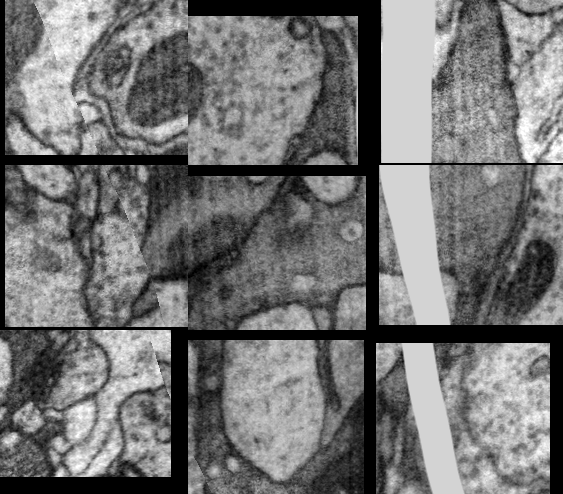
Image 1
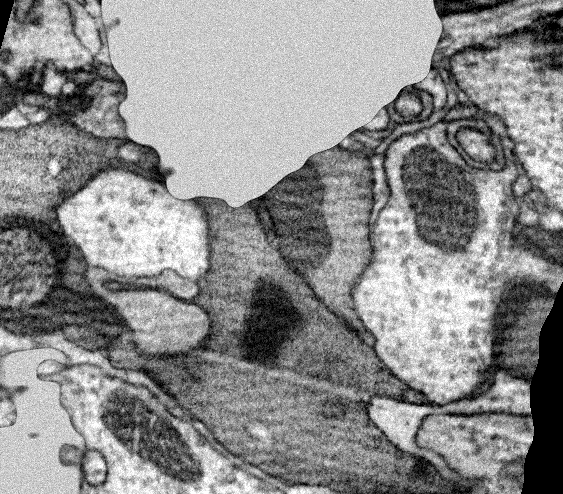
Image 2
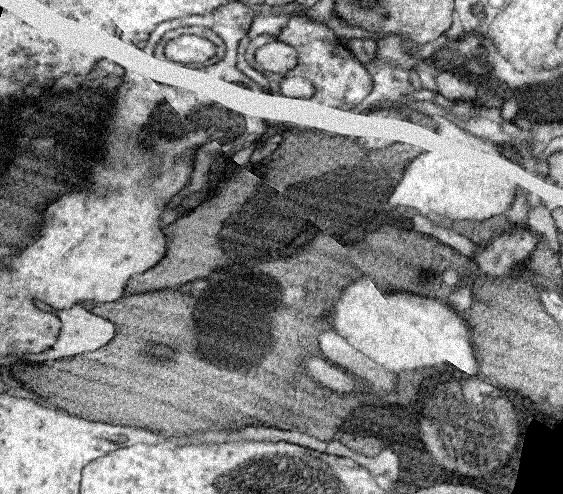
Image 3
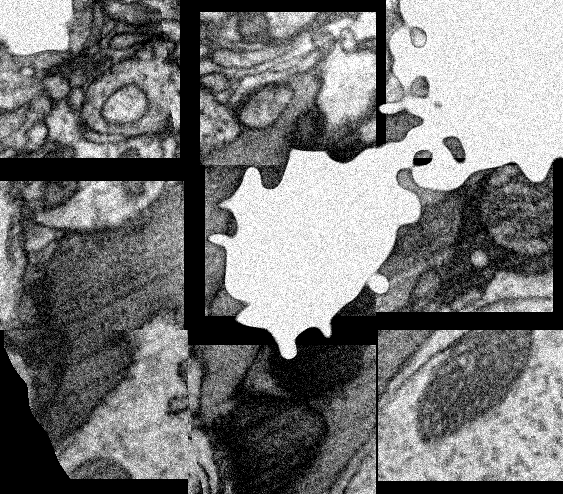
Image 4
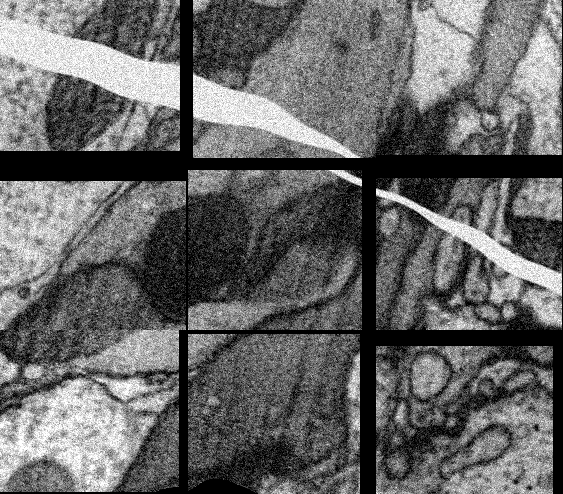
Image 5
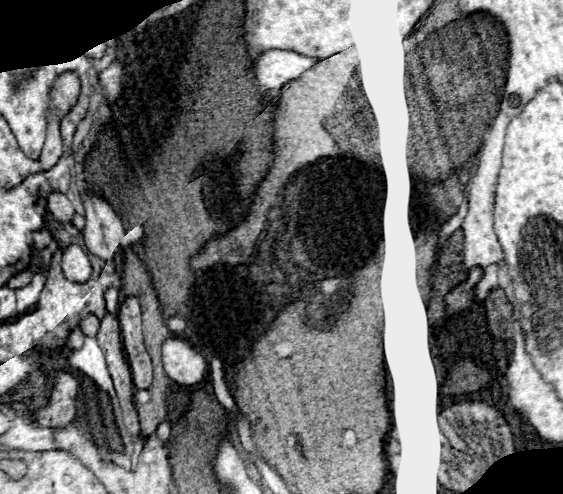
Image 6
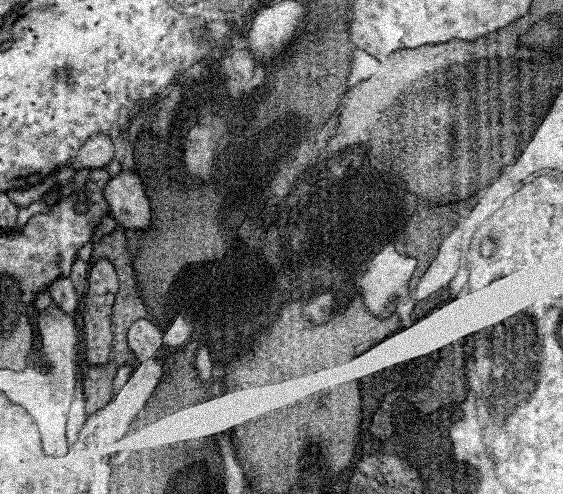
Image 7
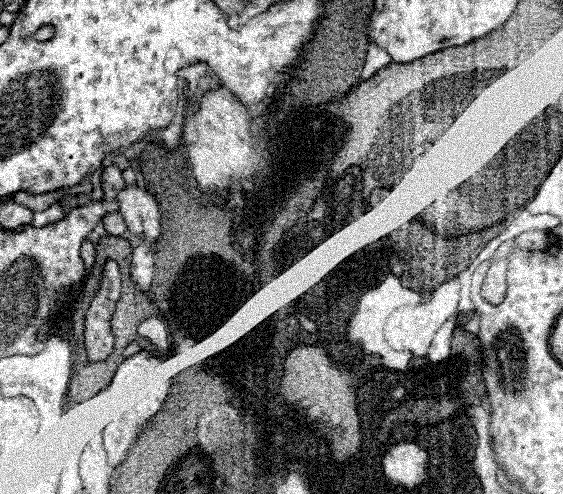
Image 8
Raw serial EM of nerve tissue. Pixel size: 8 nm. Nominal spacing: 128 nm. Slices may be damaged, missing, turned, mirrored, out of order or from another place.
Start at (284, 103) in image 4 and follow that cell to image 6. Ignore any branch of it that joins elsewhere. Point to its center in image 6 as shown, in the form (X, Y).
(130, 319)

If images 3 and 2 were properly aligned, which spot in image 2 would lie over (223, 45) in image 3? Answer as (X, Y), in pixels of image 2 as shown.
(453, 118)

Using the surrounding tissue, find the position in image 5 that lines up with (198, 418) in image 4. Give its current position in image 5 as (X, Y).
(143, 371)

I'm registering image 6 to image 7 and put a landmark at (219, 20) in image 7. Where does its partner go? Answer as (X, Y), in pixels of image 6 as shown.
(129, 55)

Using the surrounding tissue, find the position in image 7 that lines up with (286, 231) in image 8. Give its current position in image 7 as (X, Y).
(295, 213)

